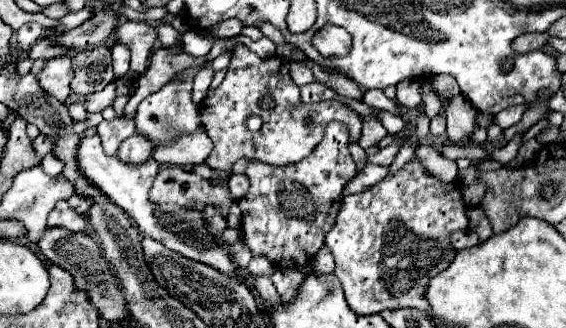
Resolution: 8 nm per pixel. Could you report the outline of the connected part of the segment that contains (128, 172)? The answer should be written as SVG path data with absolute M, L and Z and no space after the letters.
M84 136L78 142L78 150L76 150L76 162L78 162L78 172L92 182L92 186L96 186L102 194L106 194L118 208L122 208L140 228L140 232L144 236L156 238L158 242L162 242L166 248L182 254L184 258L190 258L194 262L202 262L212 266L214 270L232 276L232 278L240 278L240 282L246 284L246 278L240 274L240 266L236 266L230 258L230 250L228 246L222 246L220 240L216 236L210 234L204 212L200 210L186 210L182 206L176 204L154 204L150 202L150 188L152 182L160 170L160 164L156 160L152 162L142 162L142 164L126 164L116 156L108 156L102 150L100 144L100 136Z

